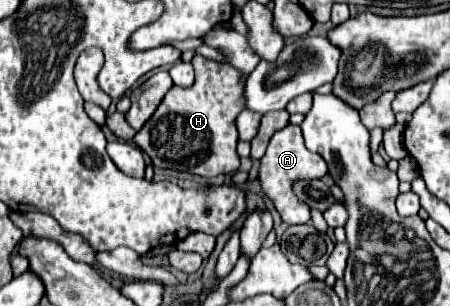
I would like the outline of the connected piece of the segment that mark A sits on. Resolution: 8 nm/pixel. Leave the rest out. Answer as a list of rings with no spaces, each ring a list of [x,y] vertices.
[[[286,125],[284,129],[276,131],[276,135],[270,139],[270,145],[266,149],[266,155],[260,159],[260,171],[258,171],[258,181],[262,187],[262,193],[274,203],[276,211],[288,225],[298,225],[298,223],[310,223],[310,207],[300,201],[292,187],[296,181],[312,181],[312,179],[322,179],[328,173],[326,161],[318,155],[306,149],[302,131],[298,125]]]

